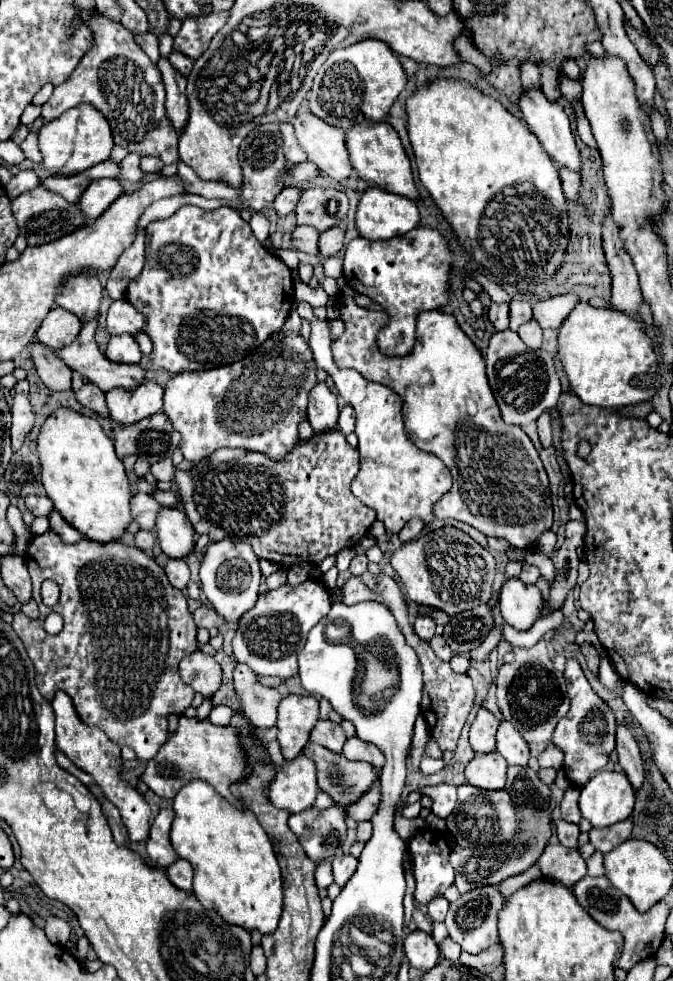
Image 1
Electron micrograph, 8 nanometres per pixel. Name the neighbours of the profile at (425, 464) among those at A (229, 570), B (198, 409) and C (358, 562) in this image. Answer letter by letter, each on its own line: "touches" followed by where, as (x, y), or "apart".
A: apart
B: touches (313, 356)
C: apart

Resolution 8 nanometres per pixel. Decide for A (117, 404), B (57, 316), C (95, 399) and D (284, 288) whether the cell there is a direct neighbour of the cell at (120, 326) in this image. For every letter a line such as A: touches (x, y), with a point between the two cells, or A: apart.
A: apart
B: apart
C: apart
D: touches (138, 311)

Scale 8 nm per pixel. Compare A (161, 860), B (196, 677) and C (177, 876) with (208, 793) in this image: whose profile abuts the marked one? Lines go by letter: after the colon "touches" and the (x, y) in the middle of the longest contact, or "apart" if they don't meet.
A: touches (170, 830)
B: apart
C: touches (192, 869)

